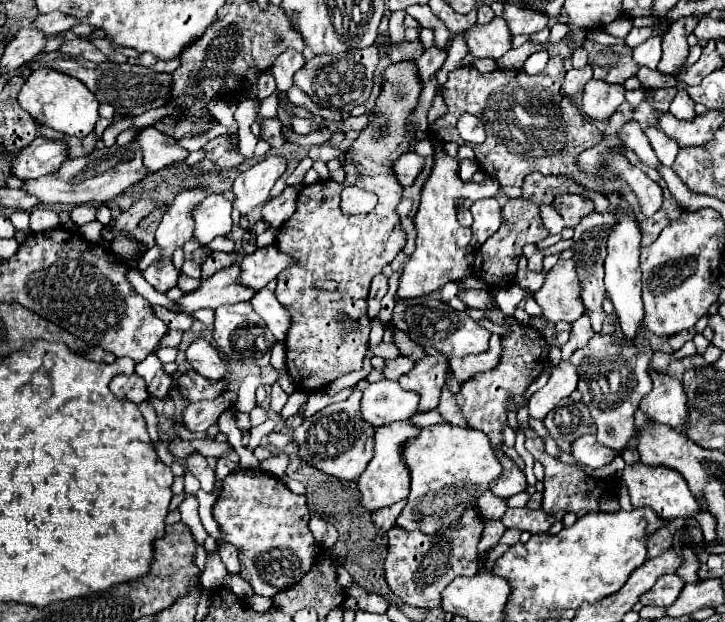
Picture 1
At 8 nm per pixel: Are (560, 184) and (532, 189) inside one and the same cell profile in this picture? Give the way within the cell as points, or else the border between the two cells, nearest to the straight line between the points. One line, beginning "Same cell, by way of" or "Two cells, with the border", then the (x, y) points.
Same cell, by way of (545, 184)

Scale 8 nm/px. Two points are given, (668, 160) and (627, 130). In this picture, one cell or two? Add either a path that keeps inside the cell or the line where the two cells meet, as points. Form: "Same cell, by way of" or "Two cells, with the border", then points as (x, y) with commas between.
Two cells, with the border (644, 131), (662, 165)

